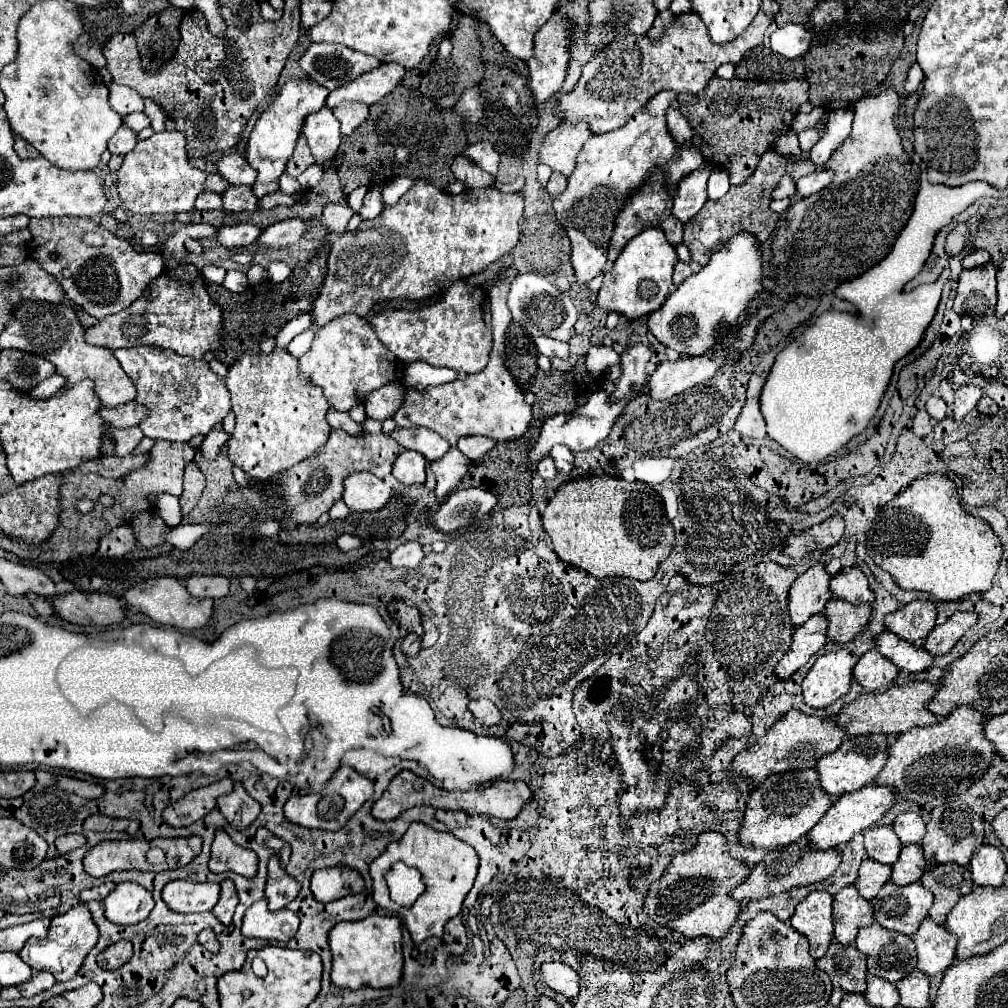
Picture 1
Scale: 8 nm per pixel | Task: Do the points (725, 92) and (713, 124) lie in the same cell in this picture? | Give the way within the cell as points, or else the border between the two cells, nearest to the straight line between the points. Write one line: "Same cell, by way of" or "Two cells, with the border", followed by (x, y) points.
Same cell, by way of (713, 109), (716, 118)

